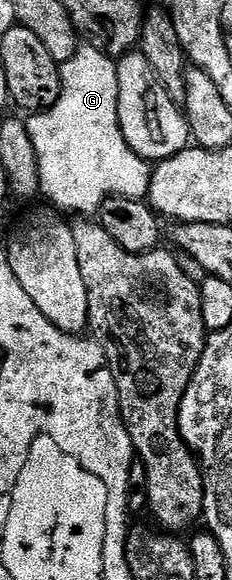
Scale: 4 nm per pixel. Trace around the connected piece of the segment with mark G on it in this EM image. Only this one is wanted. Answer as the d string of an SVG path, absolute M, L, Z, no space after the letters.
M94 43L79 44L72 59L61 62L62 90L60 99L51 109L35 113L26 121L28 135L32 135L32 147L36 147L36 159L40 171L40 193L59 211L67 209L74 215L94 215L102 208L107 197L145 198L150 191L151 162L145 161L128 147L120 131L118 118L118 67L115 58L107 55L105 48Z

